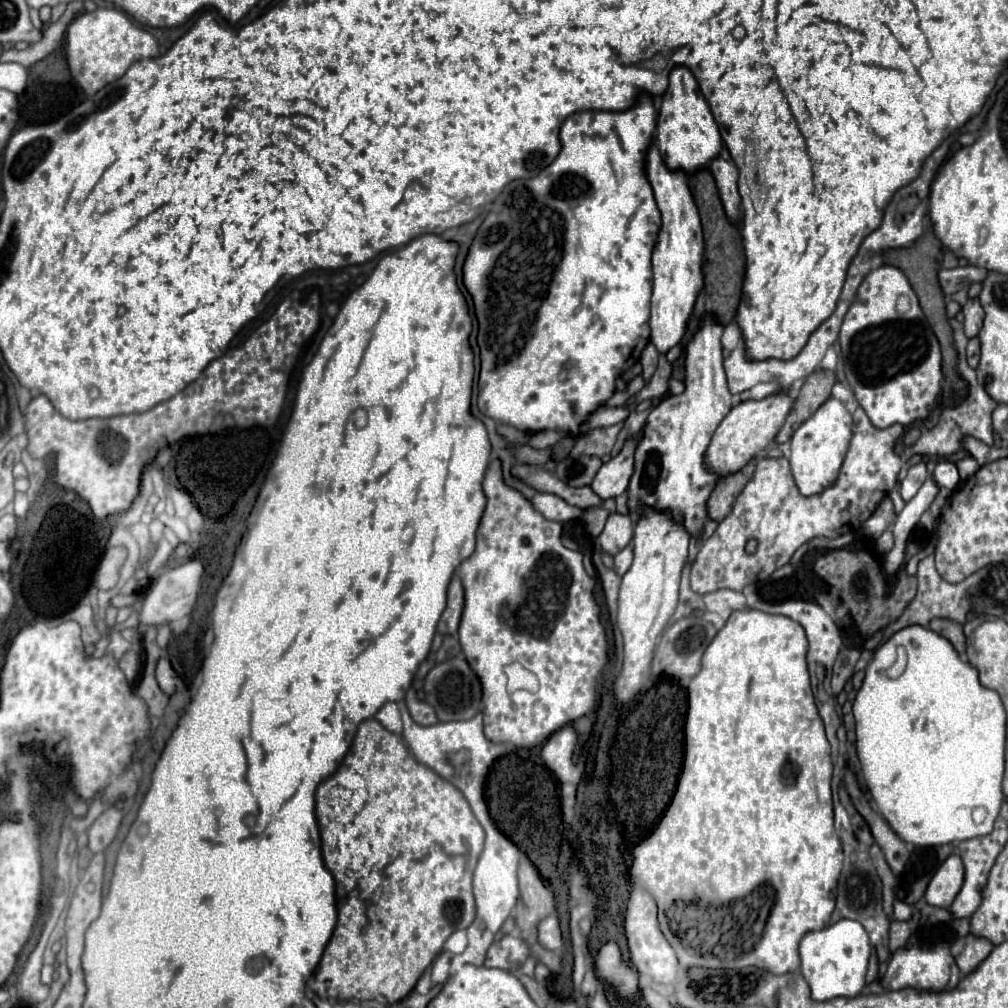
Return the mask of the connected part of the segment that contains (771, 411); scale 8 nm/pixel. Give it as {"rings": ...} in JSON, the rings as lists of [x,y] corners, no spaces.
{"rings":[[[771,395],[761,401],[745,401],[729,411],[729,415],[717,427],[707,453],[705,453],[705,469],[715,473],[717,477],[733,475],[741,471],[753,457],[757,457],[779,433],[787,413],[793,407],[793,399],[789,395]]]}

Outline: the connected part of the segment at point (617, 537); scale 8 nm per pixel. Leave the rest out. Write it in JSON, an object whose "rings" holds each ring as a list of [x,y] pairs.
{"rings":[[[611,513],[607,519],[607,525],[603,533],[595,539],[595,549],[605,551],[609,555],[619,553],[623,547],[627,547],[633,539],[633,521],[629,515]]]}

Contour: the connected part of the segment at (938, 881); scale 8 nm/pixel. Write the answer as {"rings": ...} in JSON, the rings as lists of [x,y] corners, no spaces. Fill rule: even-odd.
{"rings":[[[949,855],[943,865],[937,869],[937,873],[933,875],[927,893],[925,893],[925,901],[933,907],[943,907],[949,909],[955,895],[959,893],[963,883],[963,865],[961,865],[961,857],[959,855]]]}

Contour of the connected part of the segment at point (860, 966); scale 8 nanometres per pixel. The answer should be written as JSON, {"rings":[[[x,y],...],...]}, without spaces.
{"rings":[[[841,919],[821,931],[807,933],[799,943],[801,973],[811,987],[815,1001],[831,1001],[837,997],[855,997],[865,987],[867,963],[871,957],[869,935],[859,921]]]}

